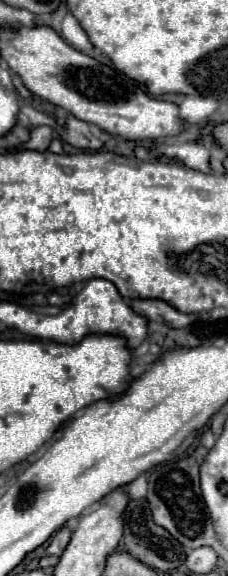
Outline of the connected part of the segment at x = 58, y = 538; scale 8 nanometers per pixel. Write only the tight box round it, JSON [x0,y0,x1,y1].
[47,526,71,556]

